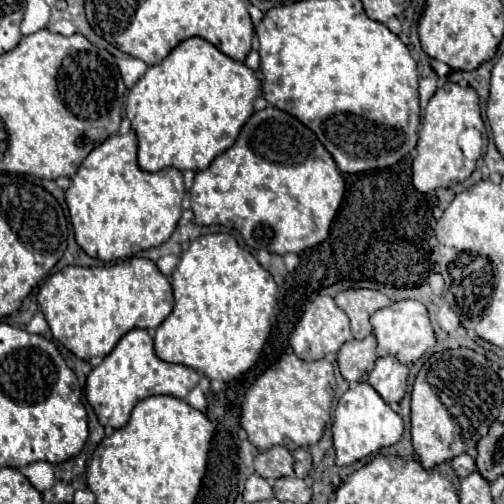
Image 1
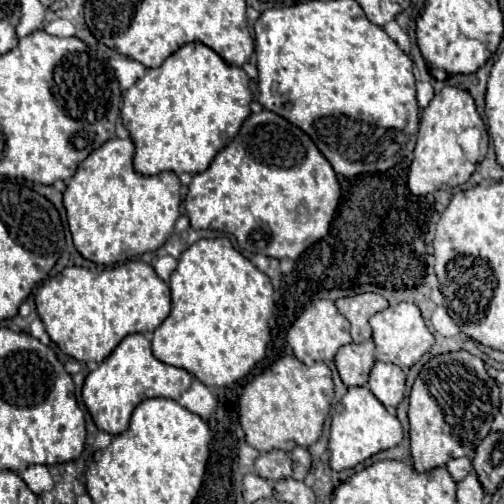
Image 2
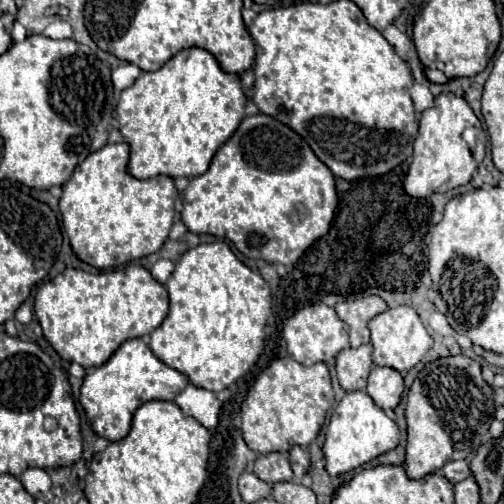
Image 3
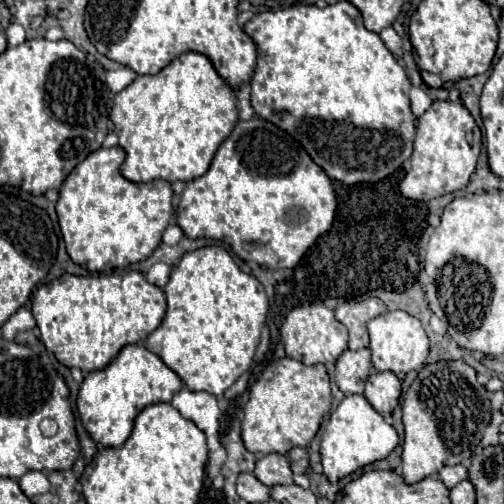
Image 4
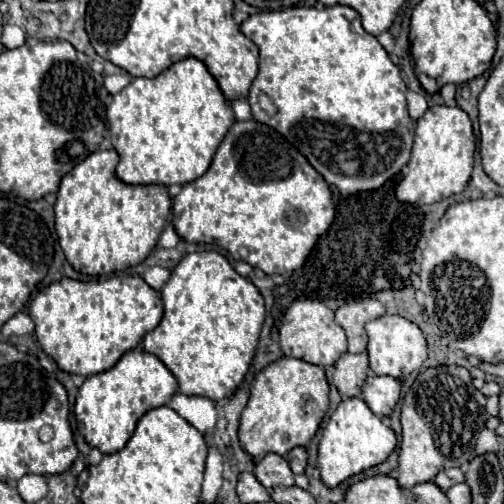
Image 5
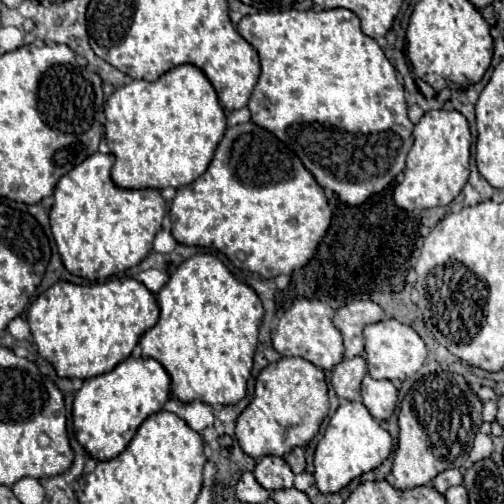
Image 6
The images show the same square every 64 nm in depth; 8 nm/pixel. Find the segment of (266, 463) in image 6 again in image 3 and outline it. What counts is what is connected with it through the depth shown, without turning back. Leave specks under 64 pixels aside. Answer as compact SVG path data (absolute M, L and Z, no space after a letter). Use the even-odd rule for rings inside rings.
M270 452L270 454L260 456L254 464L254 474L268 484L292 480L292 468L288 462L288 454L286 452Z

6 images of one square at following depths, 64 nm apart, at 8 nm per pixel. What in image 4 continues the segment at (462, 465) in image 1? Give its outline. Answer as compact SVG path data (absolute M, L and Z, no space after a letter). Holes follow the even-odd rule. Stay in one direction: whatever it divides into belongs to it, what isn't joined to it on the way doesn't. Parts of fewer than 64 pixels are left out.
M462 464L444 466L444 468L438 472L438 478L440 478L448 488L454 488L458 482L462 482L462 480L468 478L468 470L466 470Z

